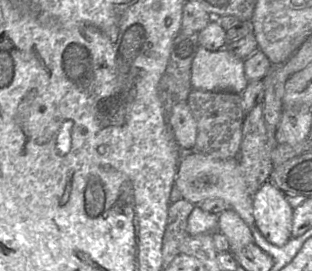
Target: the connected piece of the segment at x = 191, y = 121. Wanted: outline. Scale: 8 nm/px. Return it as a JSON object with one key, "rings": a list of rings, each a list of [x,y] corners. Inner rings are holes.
{"rings":[[[187,101],[173,106],[168,124],[177,145],[181,150],[192,150],[197,138],[197,123]]]}

